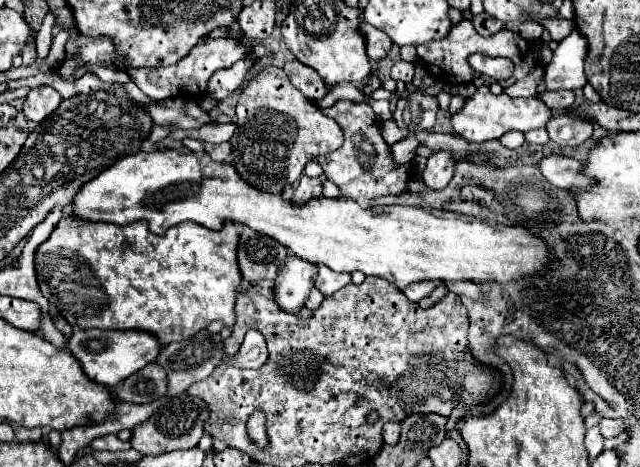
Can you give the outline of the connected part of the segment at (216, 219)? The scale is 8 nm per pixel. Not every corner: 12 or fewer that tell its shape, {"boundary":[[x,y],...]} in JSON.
{"boundary":[[188,149],[136,153],[72,215],[154,235],[226,221],[398,289],[514,281],[524,227],[354,199],[292,203]]}

